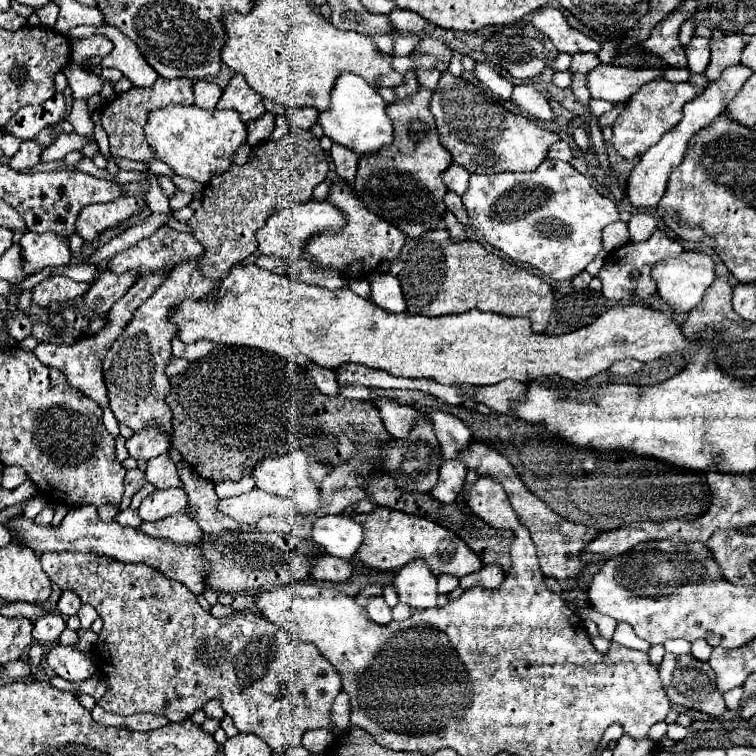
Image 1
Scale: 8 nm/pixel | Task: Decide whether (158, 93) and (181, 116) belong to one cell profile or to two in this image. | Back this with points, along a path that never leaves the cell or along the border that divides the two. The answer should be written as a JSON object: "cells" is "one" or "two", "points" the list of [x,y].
{"cells":"two","points":[[146,137],[144,125],[146,125],[148,120],[148,113],[173,104],[183,106],[193,104]]}

